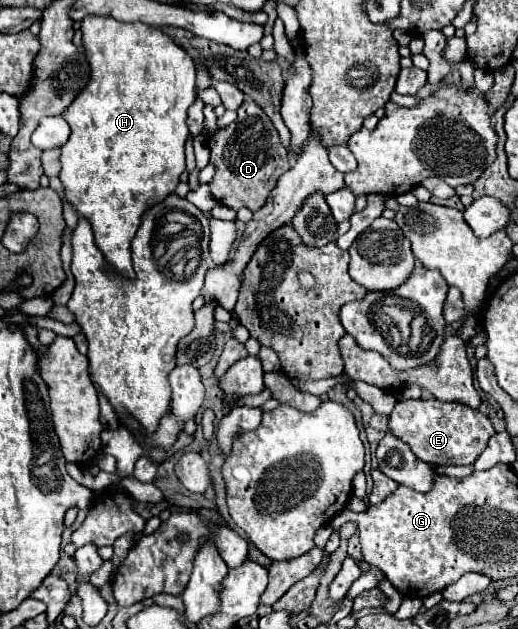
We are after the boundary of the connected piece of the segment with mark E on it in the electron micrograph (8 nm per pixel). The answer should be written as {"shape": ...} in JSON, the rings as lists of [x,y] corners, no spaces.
{"shape":[[[436,398],[398,402],[390,414],[388,426],[396,438],[410,444],[416,458],[438,466],[472,464],[476,454],[484,450],[484,444],[494,434],[490,418],[480,410],[472,410],[456,402],[440,402]]]}

